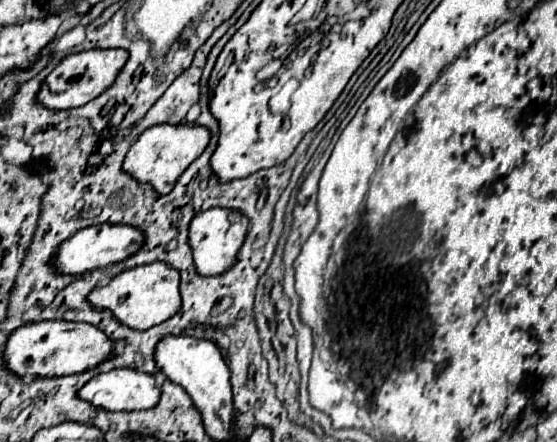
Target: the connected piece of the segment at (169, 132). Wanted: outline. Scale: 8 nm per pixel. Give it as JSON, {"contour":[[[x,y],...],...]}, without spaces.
{"contour":[[[187,124],[151,126],[137,138],[137,142],[131,144],[131,148],[123,160],[123,170],[133,180],[137,180],[141,184],[151,184],[159,194],[167,194],[173,190],[177,178],[187,170],[187,166],[203,154],[203,150],[209,144],[209,138],[211,138],[211,134],[203,126],[187,126]]]}

